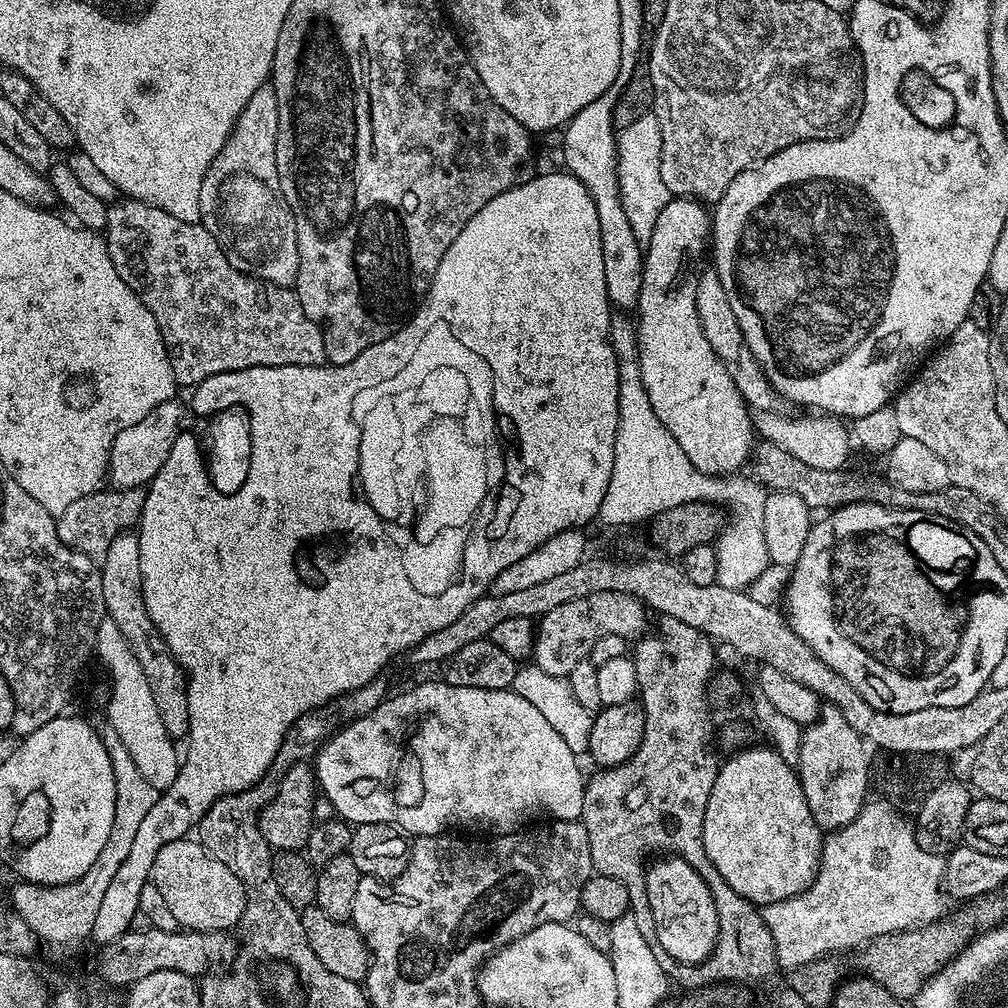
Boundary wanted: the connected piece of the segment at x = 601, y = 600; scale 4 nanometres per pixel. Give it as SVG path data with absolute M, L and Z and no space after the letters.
M599 592L586 594L586 598L574 598L574 602L554 606L554 610L539 617L534 628L535 644L531 659L542 670L546 670L546 674L568 678L578 662L588 659L598 638L606 638L606 634L618 634L618 638L632 642L643 637L650 628L648 616L650 612L645 604L630 594Z

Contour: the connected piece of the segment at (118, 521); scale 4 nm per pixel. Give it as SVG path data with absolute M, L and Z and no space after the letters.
M117 488L115 490L97 490L91 496L78 498L78 502L70 502L66 510L59 513L56 520L58 538L68 548L77 552L85 552L92 560L103 561L106 550L110 550L110 542L119 532L129 531L139 525L140 515L144 509L144 488Z

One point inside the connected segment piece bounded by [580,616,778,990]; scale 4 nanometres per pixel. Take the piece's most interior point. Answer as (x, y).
(656, 801)

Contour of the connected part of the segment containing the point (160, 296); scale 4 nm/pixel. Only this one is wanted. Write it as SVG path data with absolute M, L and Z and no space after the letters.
M124 198L109 207L106 239L108 241L110 262L114 262L114 270L118 270L118 278L122 278L122 282L126 282L126 286L130 286L130 290L136 292L137 298L152 311L154 318L158 322L164 345L168 351L168 361L174 370L174 378L177 385L184 386L184 384L189 384L189 386L195 386L214 374L237 372L247 368L261 368L262 366L318 366L325 363L326 346L324 345L323 331L319 324L315 324L308 317L306 310L302 310L295 291L291 287L282 284L271 284L265 280L258 280L254 276L247 276L244 272L239 272L226 258L226 254L222 254L218 242L214 242L214 238L205 230L203 224L182 222L182 218L174 218L174 214L170 214L161 208L155 208L152 204L147 204L142 200Z

